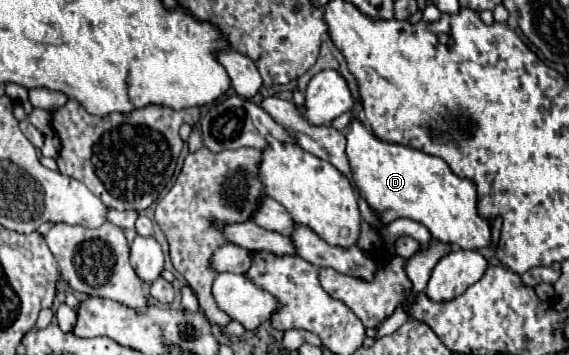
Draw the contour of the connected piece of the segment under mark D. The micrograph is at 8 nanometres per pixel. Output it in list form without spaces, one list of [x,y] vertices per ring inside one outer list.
[[[352,120],[346,140],[346,154],[354,172],[354,182],[370,208],[380,212],[384,224],[398,218],[410,218],[424,224],[434,240],[456,244],[464,250],[490,248],[490,220],[478,216],[478,194],[472,180],[452,174],[442,158],[376,138],[368,126],[358,120]]]

